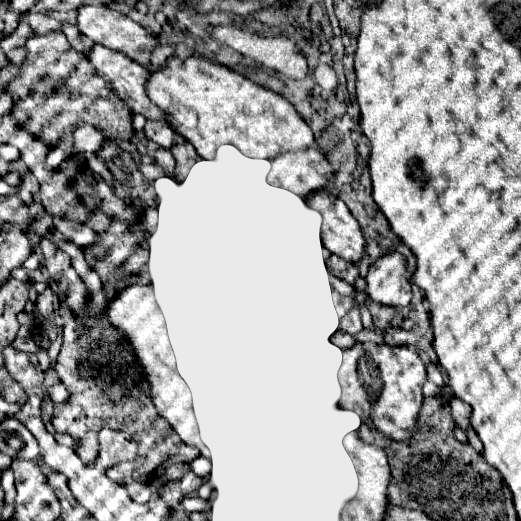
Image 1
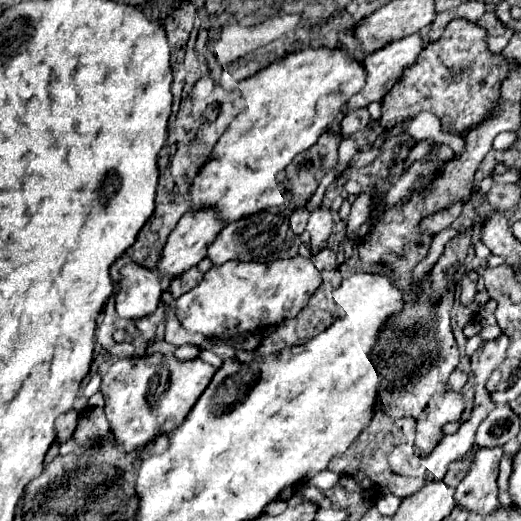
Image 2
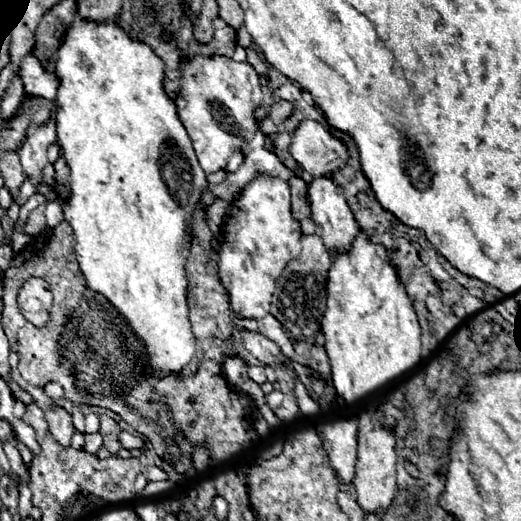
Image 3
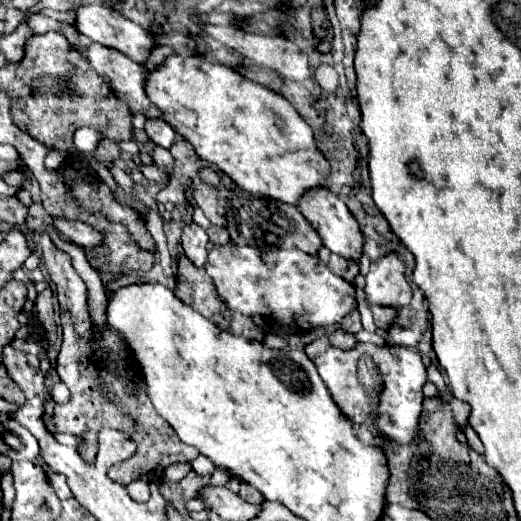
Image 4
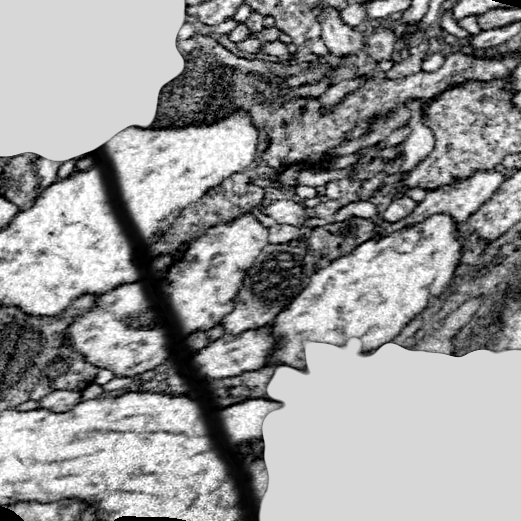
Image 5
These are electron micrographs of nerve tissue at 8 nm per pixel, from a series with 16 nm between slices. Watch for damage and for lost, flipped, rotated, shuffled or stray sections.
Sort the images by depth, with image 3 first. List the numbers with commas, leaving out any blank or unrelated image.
3, 5, 2, 1, 4

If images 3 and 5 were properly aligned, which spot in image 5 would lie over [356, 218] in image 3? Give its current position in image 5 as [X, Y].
[247, 373]

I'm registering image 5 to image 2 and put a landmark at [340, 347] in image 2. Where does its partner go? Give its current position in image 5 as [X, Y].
[193, 174]

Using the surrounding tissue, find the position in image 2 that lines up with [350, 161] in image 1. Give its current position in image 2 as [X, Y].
[177, 173]

